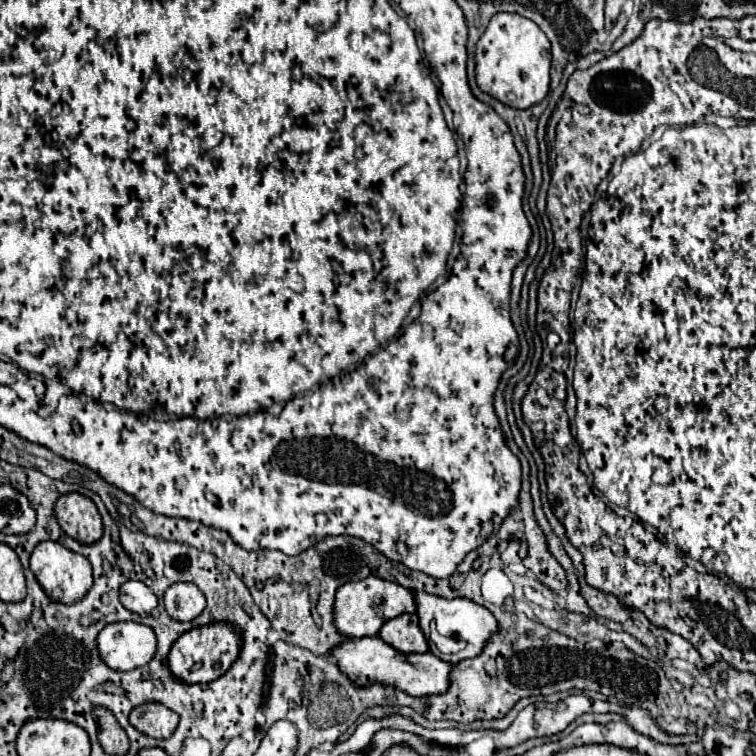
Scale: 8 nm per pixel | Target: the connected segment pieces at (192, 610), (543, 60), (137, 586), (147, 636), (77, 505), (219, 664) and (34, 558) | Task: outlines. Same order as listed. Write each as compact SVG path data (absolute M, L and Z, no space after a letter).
M174 582L164 592L164 606L166 606L166 612L170 618L180 620L180 622L188 622L204 610L206 598L196 584Z
M512 12L492 16L484 36L476 44L476 80L482 92L510 108L530 108L546 98L550 86L550 42L528 18Z
M128 580L120 586L120 602L132 610L132 612L138 612L138 614L150 614L158 600L154 596L154 592L140 580Z
M114 622L98 634L98 650L114 670L148 664L156 654L156 632L138 622Z
M68 492L60 496L54 514L60 528L74 540L90 544L102 536L100 512L96 504L80 492Z
M212 622L208 626L200 626L184 632L174 642L168 654L168 666L170 666L170 672L182 682L188 682L188 684L212 682L236 662L240 650L242 650L242 632L234 628L230 622Z
M52 540L40 542L30 556L30 568L36 574L40 586L46 590L46 594L64 604L78 602L92 586L92 564L88 562L88 558L68 550L60 542L52 542Z

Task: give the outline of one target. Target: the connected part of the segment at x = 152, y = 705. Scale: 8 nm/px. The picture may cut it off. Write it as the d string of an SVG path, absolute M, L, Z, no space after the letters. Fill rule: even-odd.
M146 702L130 712L130 724L152 738L168 738L178 726L178 714L160 702Z

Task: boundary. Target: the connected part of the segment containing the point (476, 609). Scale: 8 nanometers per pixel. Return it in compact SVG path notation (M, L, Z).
M416 592L416 604L418 604L418 618L420 618L420 626L424 630L424 618L432 618L436 622L436 628L438 632L446 632L446 636L452 636L452 638L462 638L466 642L466 650L460 650L458 654L450 654L450 656L444 656L442 652L438 650L432 650L438 658L442 660L448 660L448 662L460 662L464 658L474 658L480 654L480 650L484 650L484 646L488 644L488 638L492 638L492 634L496 634L498 630L498 622L494 618L494 614L468 600L468 598L452 598L452 600L446 600L446 598L440 598L440 596L434 596L434 594L426 594L426 592Z

